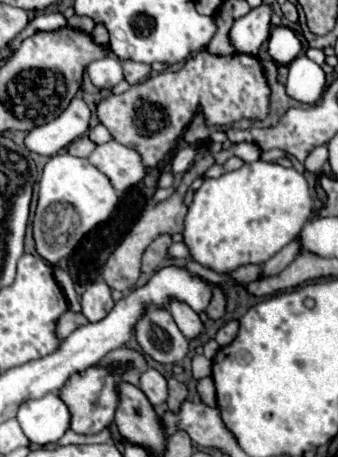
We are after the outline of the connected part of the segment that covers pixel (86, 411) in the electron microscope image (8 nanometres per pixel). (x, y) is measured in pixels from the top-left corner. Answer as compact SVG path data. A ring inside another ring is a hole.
M120 364L114 370L102 368L102 366L92 366L86 368L84 372L74 372L68 382L58 390L58 396L68 404L68 410L72 412L70 428L78 434L98 434L100 430L108 428L114 422L114 412L116 404L120 400L116 384L122 378L124 370L128 370L130 364Z

